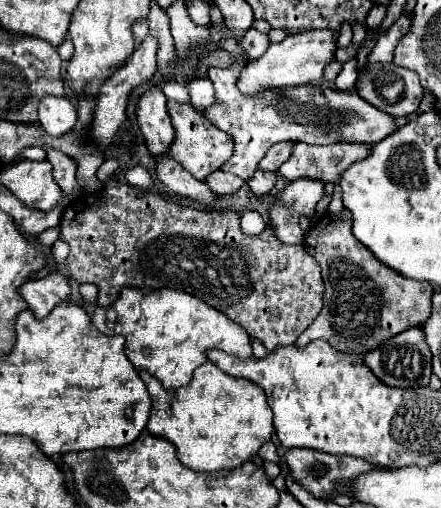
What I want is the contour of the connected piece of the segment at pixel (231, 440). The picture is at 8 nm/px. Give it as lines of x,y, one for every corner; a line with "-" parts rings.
212,361
198,367
188,385
180,389
164,389
148,371
138,369
152,397
152,409
146,429
156,437
166,437
174,443
178,459
194,471
234,469
250,461
252,455
270,439
272,411
266,395
248,379
234,379
220,371

